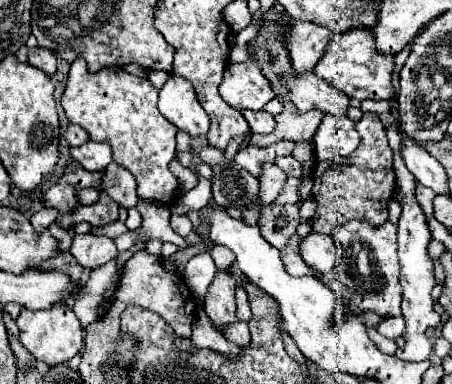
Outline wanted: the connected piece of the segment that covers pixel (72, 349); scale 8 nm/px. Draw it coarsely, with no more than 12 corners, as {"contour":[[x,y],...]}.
{"contour":[[65,303],[21,309],[23,347],[49,367],[83,347],[83,327]]}

